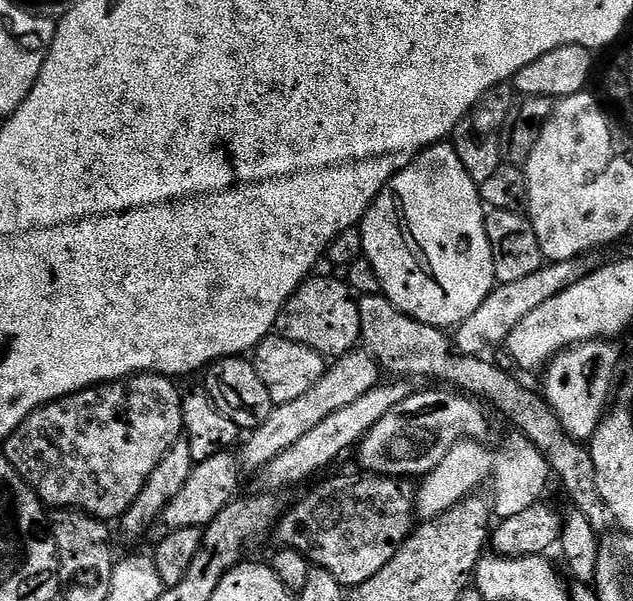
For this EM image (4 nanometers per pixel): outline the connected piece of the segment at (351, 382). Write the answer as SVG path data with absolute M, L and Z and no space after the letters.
M353 350L347 356L339 357L333 364L336 365L333 368L331 365L319 382L306 394L294 400L283 401L273 407L268 418L249 435L251 437L245 442L241 452L238 452L239 461L245 471L256 472L263 469L278 453L284 452L328 415L350 406L356 399L362 398L364 394L381 383L382 369L372 357L372 353L367 350Z

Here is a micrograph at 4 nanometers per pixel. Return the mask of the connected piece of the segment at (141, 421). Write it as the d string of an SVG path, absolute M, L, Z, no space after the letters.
M136 374L127 382L92 385L82 391L72 392L58 399L51 399L48 403L41 400L38 402L37 408L31 411L11 436L5 440L2 448L3 455L11 462L22 479L34 489L36 495L45 505L51 506L53 504L52 508L56 510L79 510L95 518L99 518L104 512L109 512L113 518L120 518L120 508L124 508L124 504L127 503L127 500L132 500L132 496L136 496L136 488L140 488L140 484L144 484L144 476L148 476L148 468L152 468L152 464L156 464L156 460L160 460L160 452L164 452L164 448L168 448L168 440L172 440L172 436L176 436L176 428L184 428L182 392L179 392L172 384L175 383L167 376Z

